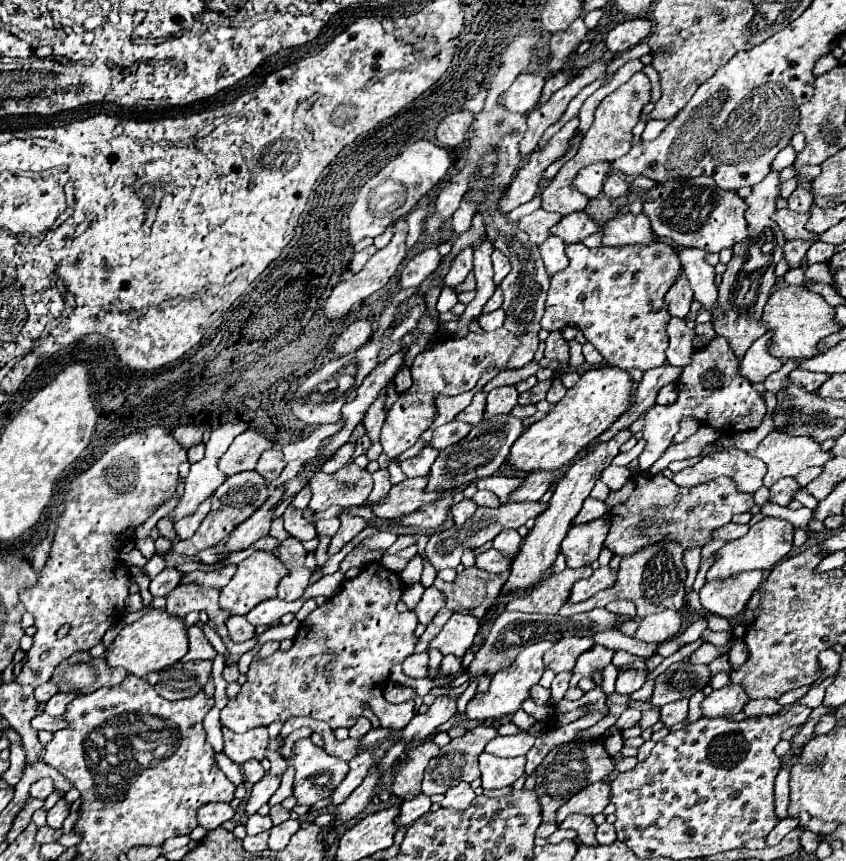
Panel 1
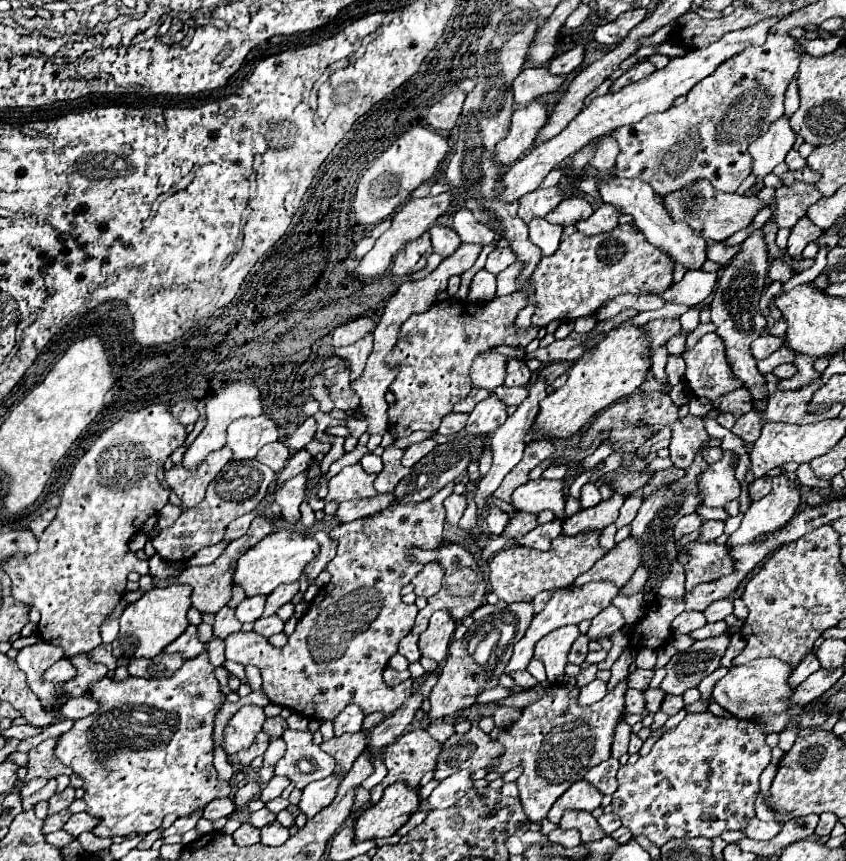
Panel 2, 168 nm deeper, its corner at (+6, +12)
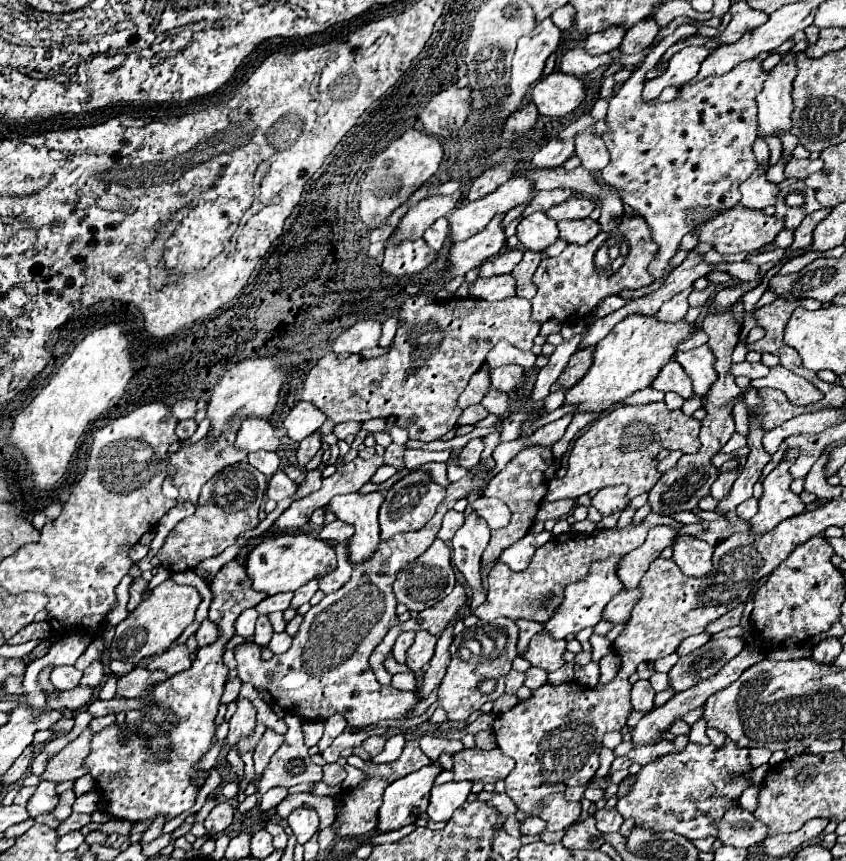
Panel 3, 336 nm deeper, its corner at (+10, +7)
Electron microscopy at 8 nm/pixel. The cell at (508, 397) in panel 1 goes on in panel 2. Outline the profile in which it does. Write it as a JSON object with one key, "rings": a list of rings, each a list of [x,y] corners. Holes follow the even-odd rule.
{"rings":[[[491,394],[487,400],[479,402],[475,406],[475,410],[469,414],[465,432],[473,434],[473,436],[489,436],[505,420],[507,420],[505,404],[495,394]]]}

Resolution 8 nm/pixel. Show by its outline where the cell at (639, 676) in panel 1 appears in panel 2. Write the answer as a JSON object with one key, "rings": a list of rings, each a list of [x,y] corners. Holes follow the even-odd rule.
{"rings":[[[635,670],[629,674],[629,688],[647,690],[651,678],[653,678],[653,670]]]}

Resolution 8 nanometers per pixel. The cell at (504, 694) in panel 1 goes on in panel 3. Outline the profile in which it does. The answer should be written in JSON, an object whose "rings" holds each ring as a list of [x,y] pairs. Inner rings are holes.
{"rings":[[[611,557],[611,559],[605,559],[605,561],[597,561],[591,565],[591,573],[573,583],[573,585],[567,585],[565,587],[565,595],[563,595],[563,603],[555,609],[555,613],[543,623],[547,633],[555,633],[559,635],[561,639],[565,639],[567,635],[571,633],[579,633],[581,629],[585,627],[595,627],[599,621],[601,621],[601,611],[603,607],[623,589],[621,581],[617,579],[615,571],[617,571],[617,565],[619,565],[619,559],[621,557]]]}

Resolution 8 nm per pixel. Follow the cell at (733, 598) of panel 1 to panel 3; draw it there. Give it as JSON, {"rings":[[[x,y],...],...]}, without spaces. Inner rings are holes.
{"rings":[[[681,535],[673,545],[673,561],[687,577],[701,579],[701,577],[707,577],[711,571],[713,549],[715,545],[707,541]]]}

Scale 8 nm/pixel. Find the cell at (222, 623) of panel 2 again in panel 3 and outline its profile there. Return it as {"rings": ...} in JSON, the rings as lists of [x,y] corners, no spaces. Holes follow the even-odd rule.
{"rings":[[[205,619],[205,621],[201,623],[201,627],[197,629],[195,637],[197,637],[197,643],[199,643],[199,647],[205,647],[205,645],[209,645],[209,643],[217,641],[217,625],[215,625],[213,621]]]}

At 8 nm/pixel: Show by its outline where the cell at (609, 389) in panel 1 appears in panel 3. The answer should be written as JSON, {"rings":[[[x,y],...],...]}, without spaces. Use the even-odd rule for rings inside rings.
{"rings":[[[631,315],[617,323],[611,333],[593,349],[593,363],[585,377],[565,391],[563,405],[575,405],[575,413],[601,413],[621,403],[625,397],[653,383],[659,369],[675,353],[675,345],[689,337],[693,325],[685,321],[663,323],[655,317]]]}

